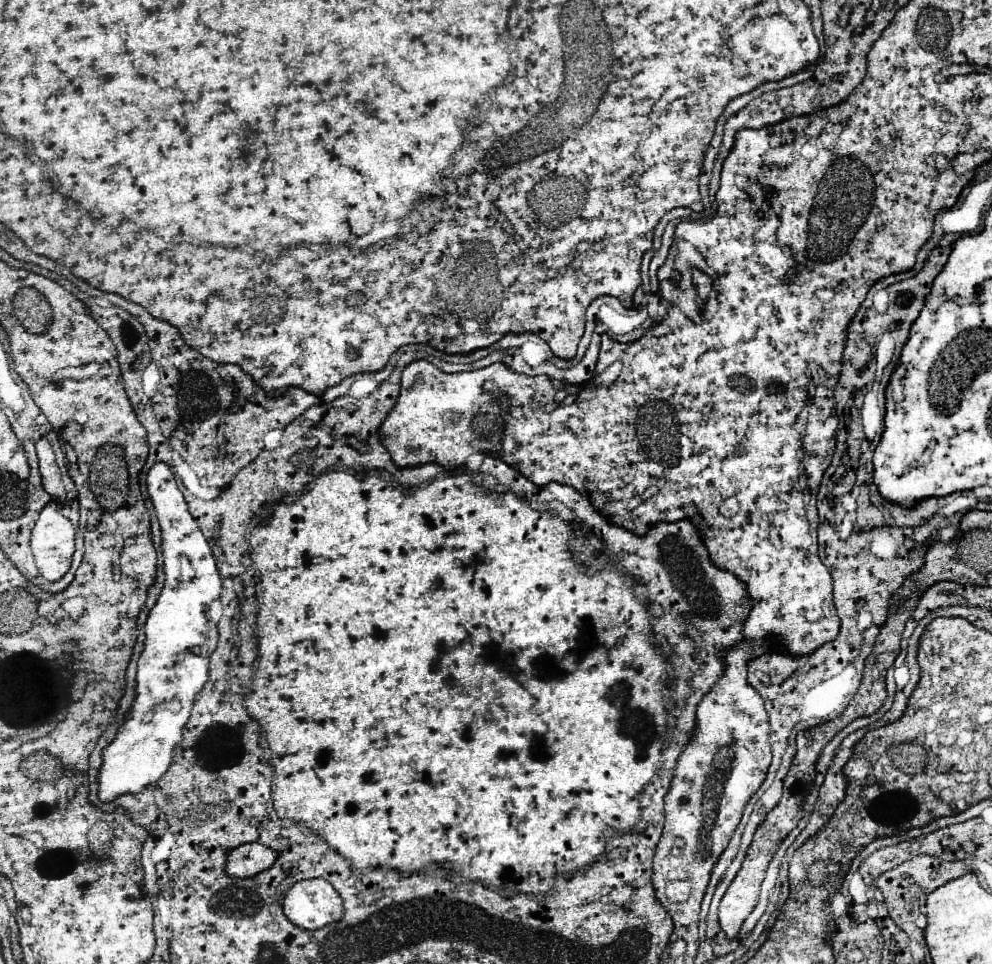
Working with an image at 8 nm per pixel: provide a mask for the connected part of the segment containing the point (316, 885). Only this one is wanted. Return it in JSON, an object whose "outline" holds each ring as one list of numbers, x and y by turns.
{"outline":[[310,878,310,880,300,880,296,882,288,894,284,896,284,902,282,902,282,908,284,908,284,914,286,918,296,924,298,928,304,928,304,930,318,930,318,928,324,928,326,924,330,922,338,922,344,914,344,908,342,908,342,898,340,894,334,890,334,886,324,880,324,878]]}

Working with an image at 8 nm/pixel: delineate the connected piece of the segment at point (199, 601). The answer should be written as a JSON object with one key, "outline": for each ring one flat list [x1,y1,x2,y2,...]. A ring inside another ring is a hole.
{"outline":[[154,464,146,484,162,528,166,582,144,624,146,644,138,660,136,700,114,740,102,750,102,766,98,770,100,802,112,802,124,794,138,794,164,776,176,744,182,742,182,728,190,718,194,696,208,680,210,654,218,642,218,628,206,616,208,604,222,592,212,550,188,512,188,504,168,464],[194,648,198,648,198,654,192,652],[174,698,180,700,182,710,174,710]]}

